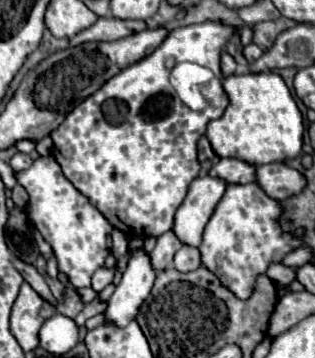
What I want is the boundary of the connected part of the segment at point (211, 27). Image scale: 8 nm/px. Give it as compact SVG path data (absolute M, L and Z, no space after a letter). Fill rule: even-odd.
M213 20L171 30L165 42L153 54L135 62L133 66L127 66L105 82L105 86L85 98L85 102L77 104L61 126L51 132L51 156L61 166L65 178L89 198L89 202L109 220L113 228L121 230L125 236L145 238L151 234L157 238L173 226L175 210L183 202L189 182L193 182L199 174L197 140L205 134L211 118L207 112L193 112L183 106L169 84L169 74L181 62L197 62L211 68L211 72L219 72L221 50L231 40L235 30L235 26Z

